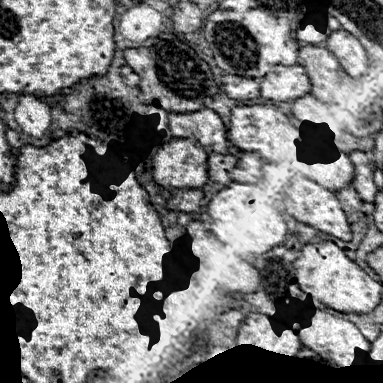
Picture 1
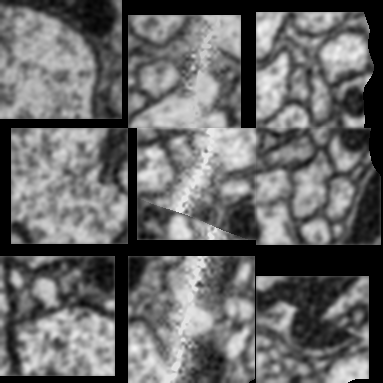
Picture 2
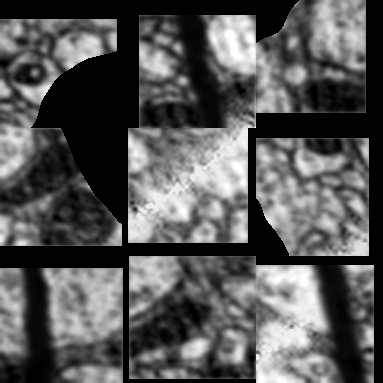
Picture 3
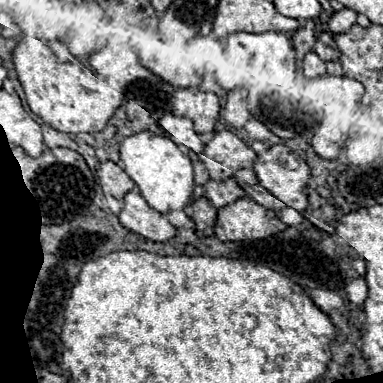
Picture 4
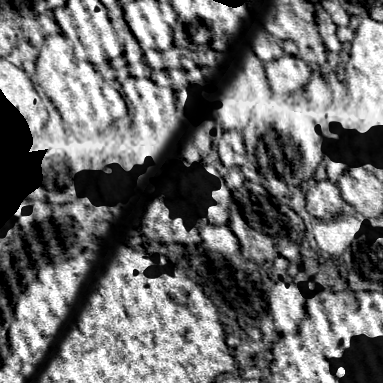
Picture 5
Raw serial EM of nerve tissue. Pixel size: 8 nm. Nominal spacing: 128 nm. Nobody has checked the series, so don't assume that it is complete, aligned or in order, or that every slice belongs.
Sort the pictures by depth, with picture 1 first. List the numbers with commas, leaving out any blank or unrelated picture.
1, 2, 5, 4, 3

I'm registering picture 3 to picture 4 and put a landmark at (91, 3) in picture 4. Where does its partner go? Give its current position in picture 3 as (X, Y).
(51, 34)

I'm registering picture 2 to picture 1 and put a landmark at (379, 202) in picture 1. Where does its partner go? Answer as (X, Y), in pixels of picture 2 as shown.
(327, 72)

